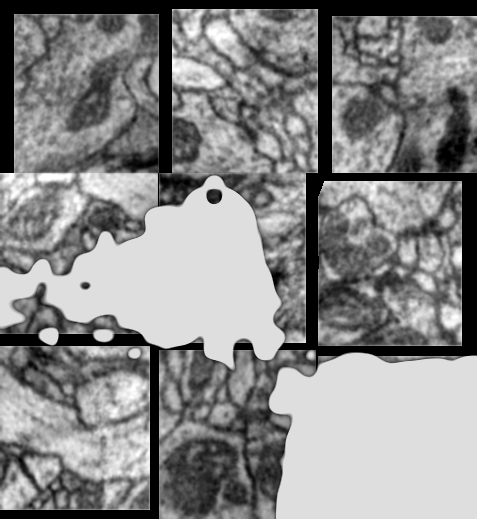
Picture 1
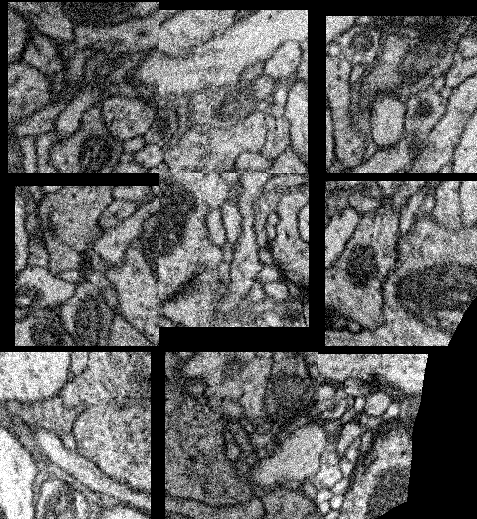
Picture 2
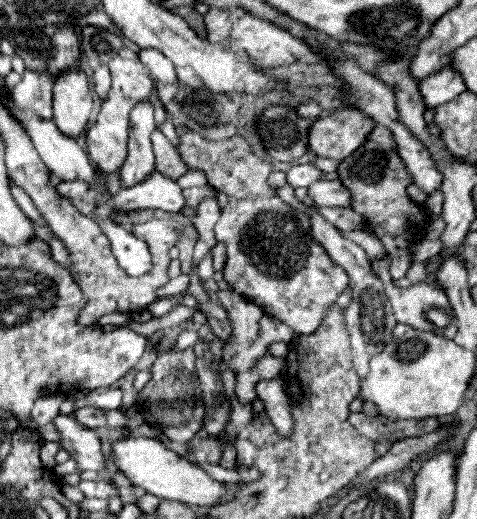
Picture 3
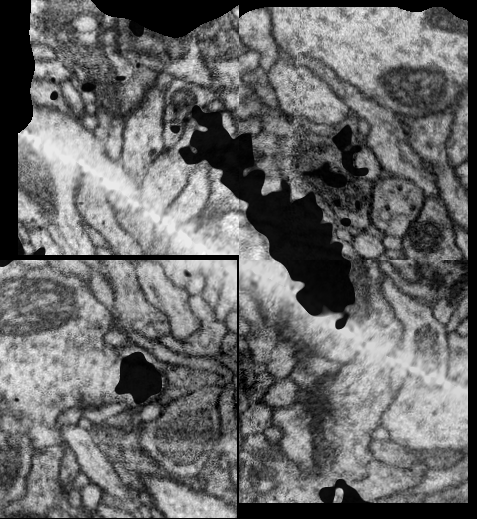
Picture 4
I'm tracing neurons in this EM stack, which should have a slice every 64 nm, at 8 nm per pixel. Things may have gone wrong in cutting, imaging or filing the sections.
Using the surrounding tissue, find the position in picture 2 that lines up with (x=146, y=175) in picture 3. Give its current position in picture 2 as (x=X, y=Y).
(x=296, y=162)

